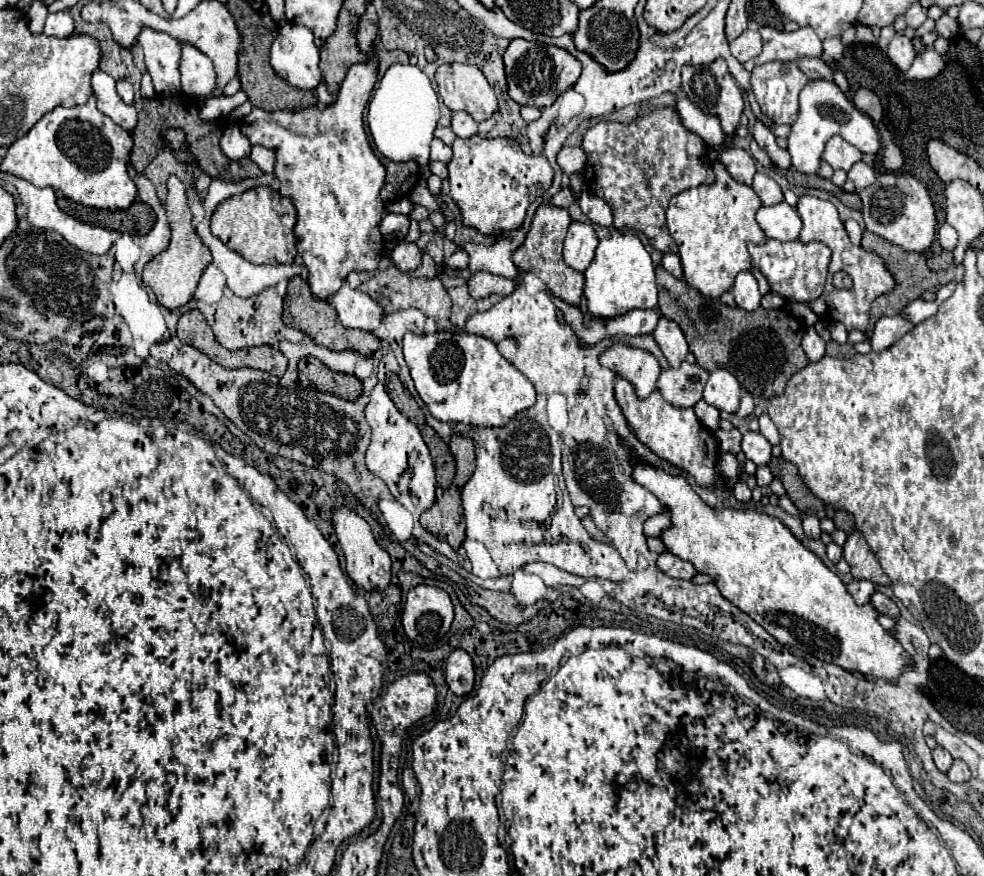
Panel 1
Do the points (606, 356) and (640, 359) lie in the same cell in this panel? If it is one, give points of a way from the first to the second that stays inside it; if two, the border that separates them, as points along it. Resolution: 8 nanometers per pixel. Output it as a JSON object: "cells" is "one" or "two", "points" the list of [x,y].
{"cells":"one","points":[[623,361]]}

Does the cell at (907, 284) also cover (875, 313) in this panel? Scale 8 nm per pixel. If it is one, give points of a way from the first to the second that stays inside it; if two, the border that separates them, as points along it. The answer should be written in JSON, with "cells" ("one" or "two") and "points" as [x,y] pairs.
{"cells":"one","points":[[893,302]]}

